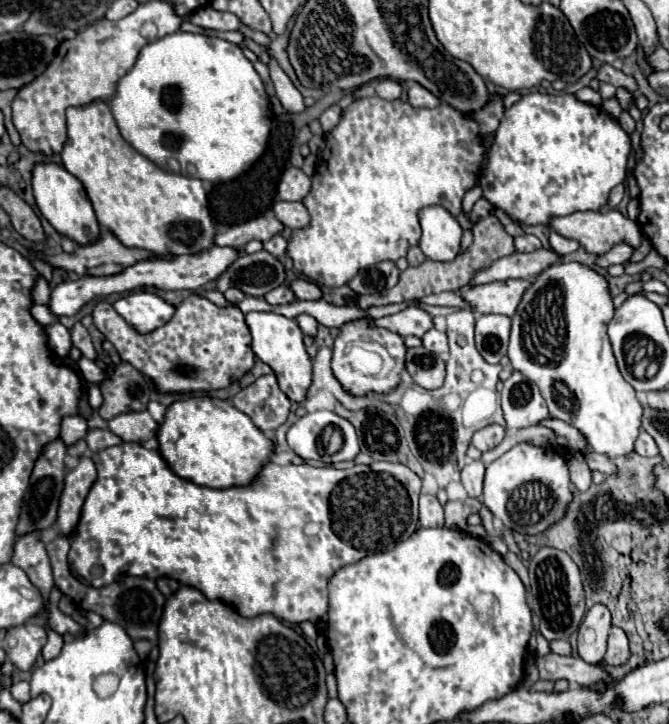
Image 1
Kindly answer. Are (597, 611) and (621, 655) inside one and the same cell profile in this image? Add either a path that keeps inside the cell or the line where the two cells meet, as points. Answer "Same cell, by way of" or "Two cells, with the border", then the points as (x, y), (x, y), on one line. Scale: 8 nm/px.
Two cells, with the border (597, 664), (600, 661), (602, 661), (604, 655), (606, 654), (607, 640), (609, 639), (609, 634), (612, 625)

